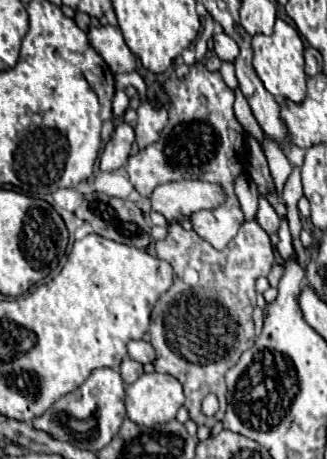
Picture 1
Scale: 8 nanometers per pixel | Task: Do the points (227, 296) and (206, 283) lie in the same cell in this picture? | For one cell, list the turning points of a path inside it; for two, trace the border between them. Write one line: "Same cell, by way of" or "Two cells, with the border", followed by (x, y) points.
Same cell, by way of (215, 294)

